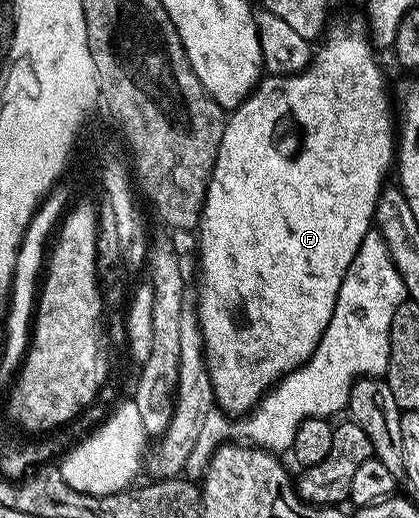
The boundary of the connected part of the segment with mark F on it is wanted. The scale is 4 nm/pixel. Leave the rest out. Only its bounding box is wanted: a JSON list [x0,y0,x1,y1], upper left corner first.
[198,27,398,417]

